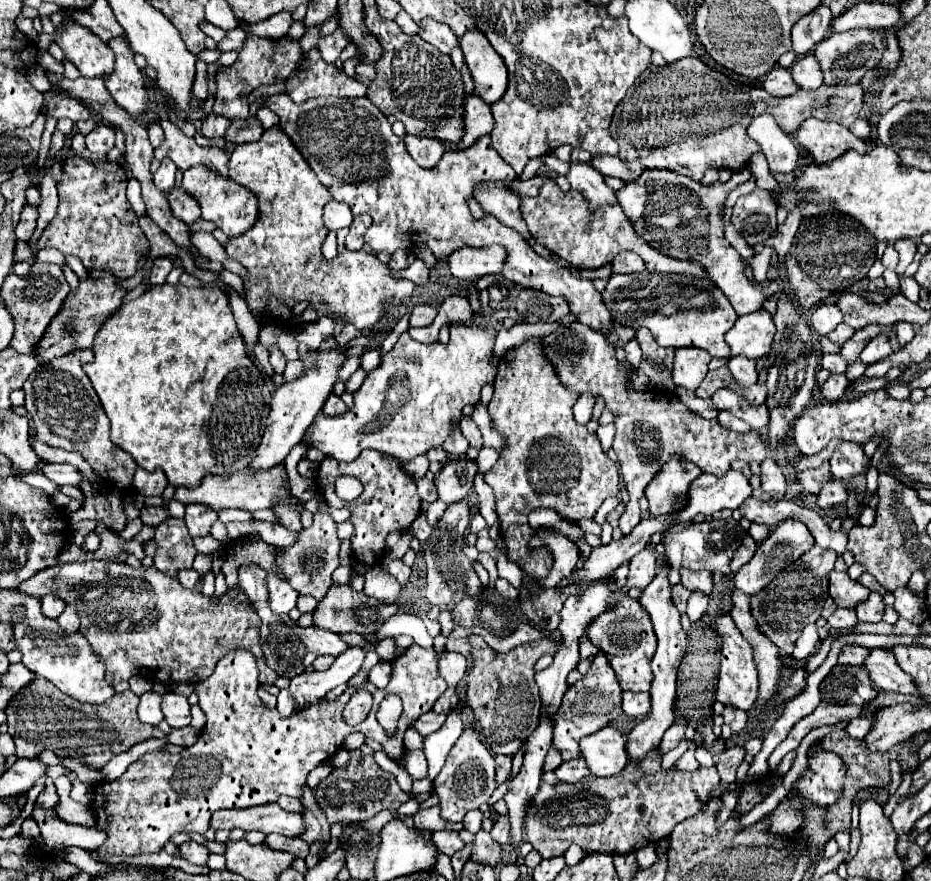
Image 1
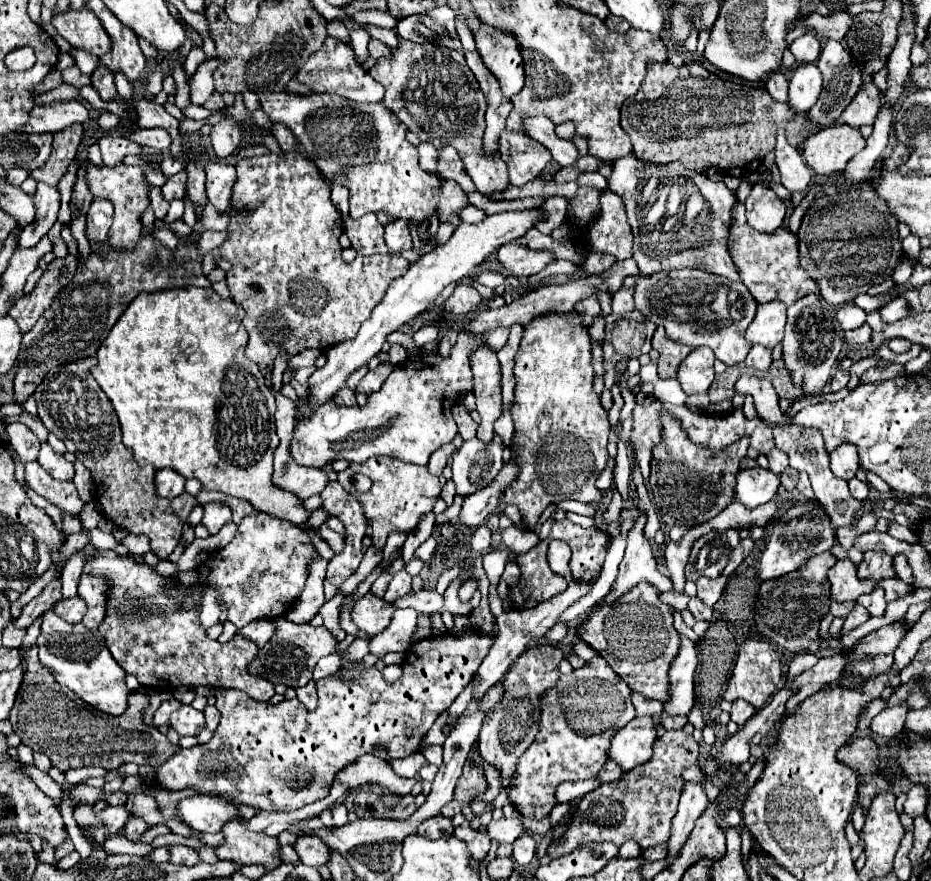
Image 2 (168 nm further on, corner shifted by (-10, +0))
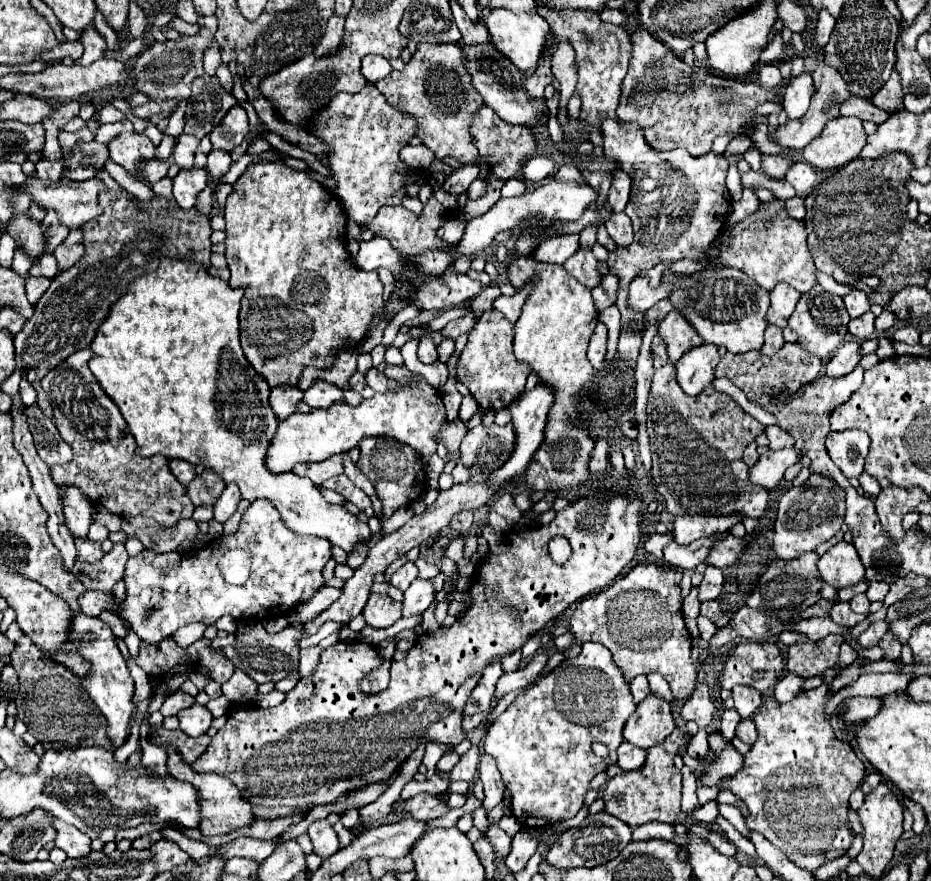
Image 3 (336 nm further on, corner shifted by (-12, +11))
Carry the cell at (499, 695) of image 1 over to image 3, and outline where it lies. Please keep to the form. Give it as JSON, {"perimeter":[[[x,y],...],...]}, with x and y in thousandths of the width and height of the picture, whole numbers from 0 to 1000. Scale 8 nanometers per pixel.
{"perimeter":[[[518,857],[513,880],[516,880],[516,886],[520,889],[518,914],[522,921],[528,921],[539,909],[539,902],[541,902],[541,889],[539,889],[537,875],[533,873],[533,864],[528,864],[528,859],[524,857]]]}

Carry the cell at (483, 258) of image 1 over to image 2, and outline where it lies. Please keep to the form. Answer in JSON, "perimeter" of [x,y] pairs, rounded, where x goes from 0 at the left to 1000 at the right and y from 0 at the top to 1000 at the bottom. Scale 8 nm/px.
{"perimeter":[[[552,272],[535,281],[533,295],[546,311],[554,316],[567,316],[580,309],[589,297],[593,297],[595,291],[591,286],[574,286],[567,279]]]}

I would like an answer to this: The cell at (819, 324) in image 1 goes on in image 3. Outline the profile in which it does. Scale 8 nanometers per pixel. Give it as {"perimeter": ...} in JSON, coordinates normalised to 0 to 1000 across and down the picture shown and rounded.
{"perimeter":[[[924,328],[913,330],[913,333],[907,337],[907,344],[909,344],[909,351],[911,351],[913,360],[924,360],[924,358],[928,358],[930,353],[934,353],[932,337],[930,337],[930,333],[924,330]]]}

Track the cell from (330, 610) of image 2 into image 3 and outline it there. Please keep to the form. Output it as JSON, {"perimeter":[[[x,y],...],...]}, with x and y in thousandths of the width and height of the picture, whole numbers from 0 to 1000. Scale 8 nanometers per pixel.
{"perimeter":[[[363,719],[350,723],[348,728],[344,728],[344,732],[339,734],[331,734],[331,737],[324,737],[322,739],[322,757],[320,757],[320,764],[322,768],[329,768],[331,764],[335,764],[335,759],[339,757],[339,750],[344,746],[344,739],[348,739],[352,732],[359,732],[363,728]]]}

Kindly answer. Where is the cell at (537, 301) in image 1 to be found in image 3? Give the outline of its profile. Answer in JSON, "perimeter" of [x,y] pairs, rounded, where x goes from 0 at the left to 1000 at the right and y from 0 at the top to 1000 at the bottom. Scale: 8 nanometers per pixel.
{"perimeter":[[[657,310],[649,312],[647,323],[640,326],[640,328],[636,328],[636,337],[638,337],[640,351],[647,353],[647,351],[660,346],[662,344],[662,333],[664,333],[664,314],[657,312]]]}

